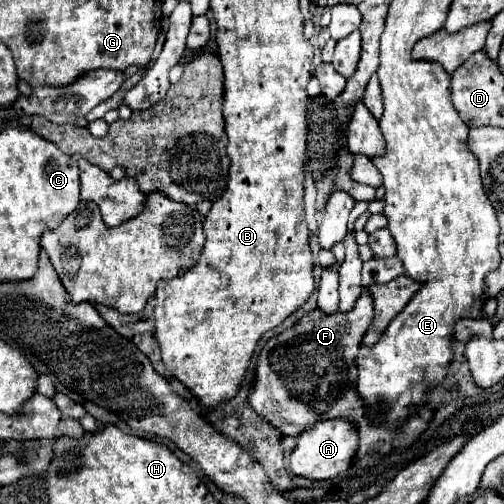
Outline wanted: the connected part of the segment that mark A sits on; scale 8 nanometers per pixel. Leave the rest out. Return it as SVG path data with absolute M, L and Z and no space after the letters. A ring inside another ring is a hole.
M349 421L313 423L297 437L297 445L291 453L291 471L297 477L305 477L311 481L335 479L339 473L351 467L355 447L357 447L357 437L353 437L353 425L349 425Z

